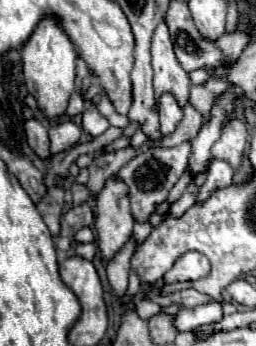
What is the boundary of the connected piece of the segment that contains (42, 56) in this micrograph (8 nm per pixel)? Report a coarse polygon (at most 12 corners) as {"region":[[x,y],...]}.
{"region":[[49,16],[21,48],[25,86],[45,116],[75,92],[75,46]]}

